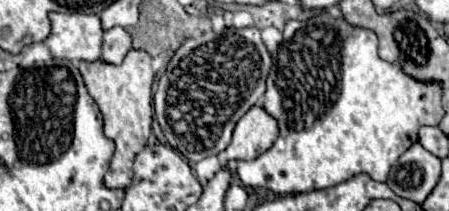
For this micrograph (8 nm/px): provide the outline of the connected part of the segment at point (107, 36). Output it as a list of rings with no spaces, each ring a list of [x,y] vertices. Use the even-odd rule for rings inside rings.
[[[112,27],[102,35],[102,61],[118,65],[130,51],[130,35],[122,27]]]

